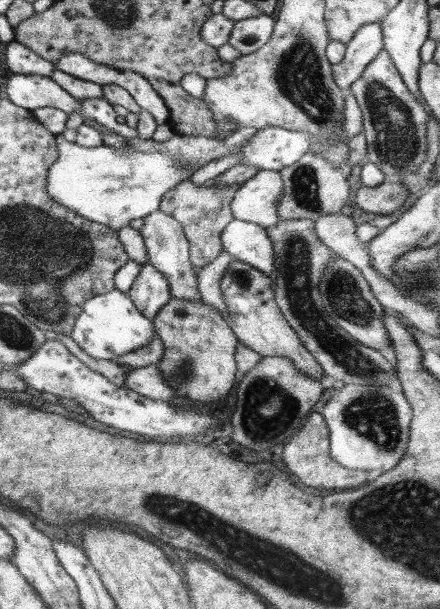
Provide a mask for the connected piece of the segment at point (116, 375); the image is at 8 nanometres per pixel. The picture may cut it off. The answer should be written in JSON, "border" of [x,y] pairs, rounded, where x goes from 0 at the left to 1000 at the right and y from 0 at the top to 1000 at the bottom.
{"border":[[[134,547],[132,560],[143,563],[159,580],[168,581],[207,608],[227,612],[227,616],[234,616],[245,626],[264,631],[268,635],[289,635],[284,634],[286,612],[264,594],[257,594],[257,591],[218,591],[218,588],[209,588],[209,585],[191,578],[191,575],[168,562],[161,550]]]}

